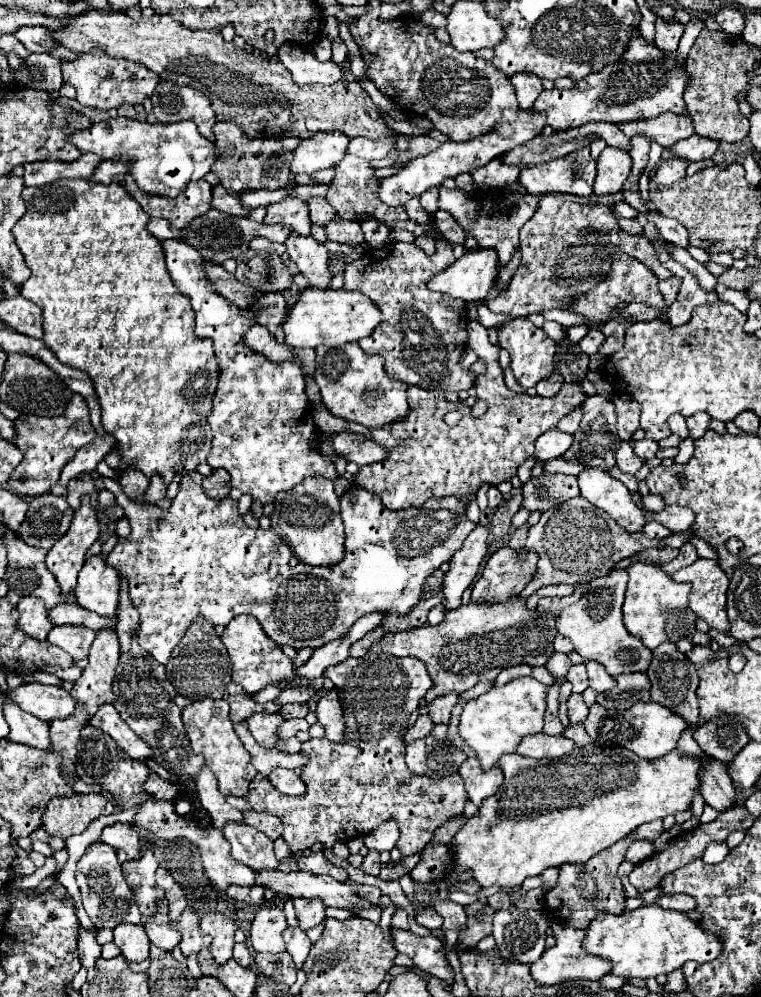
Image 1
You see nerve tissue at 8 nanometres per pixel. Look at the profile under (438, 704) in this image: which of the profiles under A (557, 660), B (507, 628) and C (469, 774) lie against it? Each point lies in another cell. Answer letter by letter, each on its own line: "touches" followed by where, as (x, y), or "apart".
A: apart
B: touches (443, 693)
C: apart

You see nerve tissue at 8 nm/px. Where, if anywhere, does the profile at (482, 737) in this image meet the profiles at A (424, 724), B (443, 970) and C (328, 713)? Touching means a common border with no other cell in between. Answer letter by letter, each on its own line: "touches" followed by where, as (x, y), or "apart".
A: apart
B: apart
C: apart

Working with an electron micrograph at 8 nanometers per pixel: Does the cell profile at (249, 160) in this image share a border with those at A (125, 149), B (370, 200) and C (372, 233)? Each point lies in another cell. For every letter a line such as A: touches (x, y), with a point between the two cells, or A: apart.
A: touches (216, 156)
B: apart
C: apart

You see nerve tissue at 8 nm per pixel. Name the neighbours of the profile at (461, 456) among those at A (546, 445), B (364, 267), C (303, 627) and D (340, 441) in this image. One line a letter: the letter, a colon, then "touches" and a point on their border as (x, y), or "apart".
A: touches (538, 436)
B: touches (421, 387)
C: touches (407, 507)
D: touches (368, 438)

